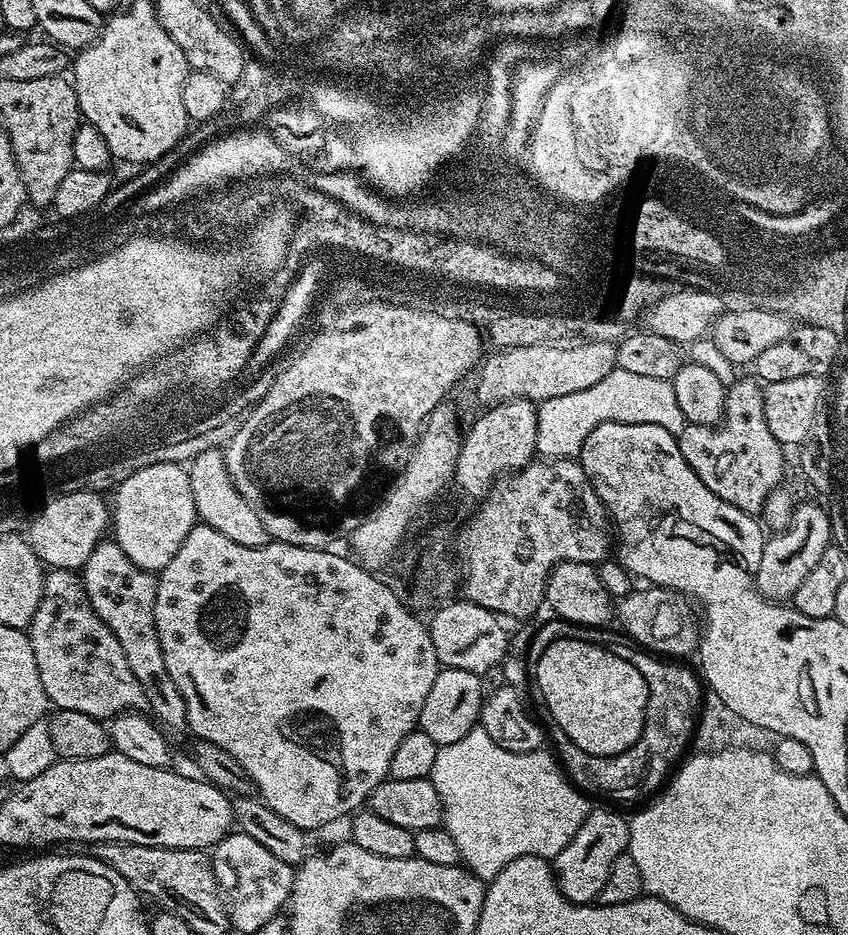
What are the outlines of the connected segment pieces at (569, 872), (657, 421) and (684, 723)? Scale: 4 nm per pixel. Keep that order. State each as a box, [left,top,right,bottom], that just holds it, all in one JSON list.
[[551,808,628,904],[536,367,686,460],[587,632,702,764]]

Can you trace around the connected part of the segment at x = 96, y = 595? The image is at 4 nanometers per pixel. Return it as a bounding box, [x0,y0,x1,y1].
[82,538,188,733]

